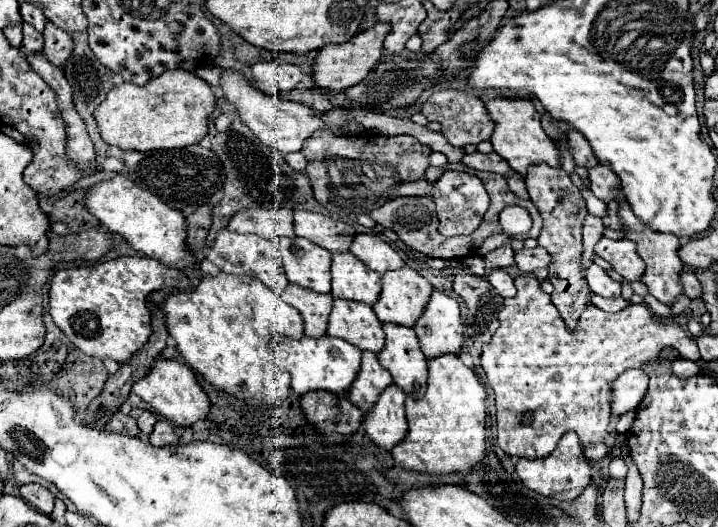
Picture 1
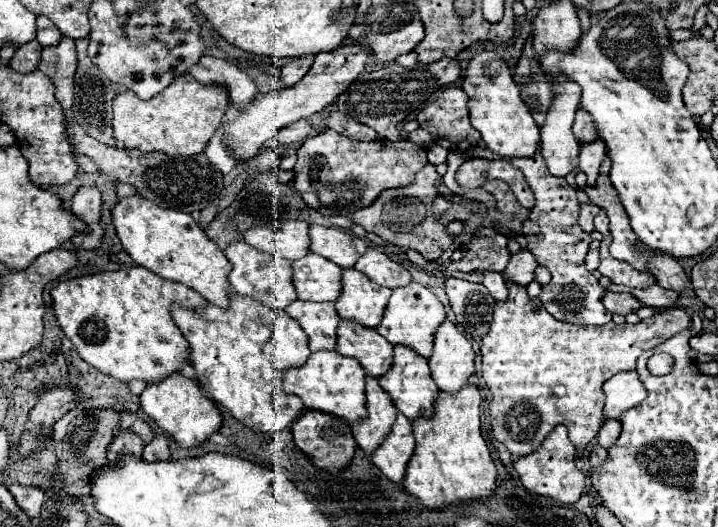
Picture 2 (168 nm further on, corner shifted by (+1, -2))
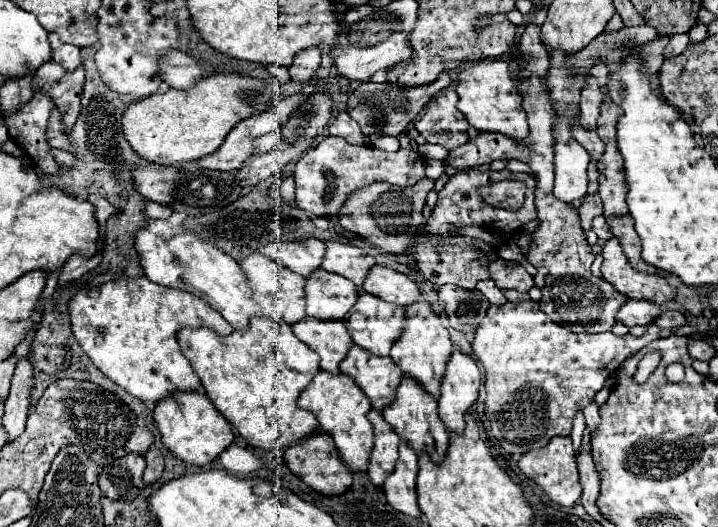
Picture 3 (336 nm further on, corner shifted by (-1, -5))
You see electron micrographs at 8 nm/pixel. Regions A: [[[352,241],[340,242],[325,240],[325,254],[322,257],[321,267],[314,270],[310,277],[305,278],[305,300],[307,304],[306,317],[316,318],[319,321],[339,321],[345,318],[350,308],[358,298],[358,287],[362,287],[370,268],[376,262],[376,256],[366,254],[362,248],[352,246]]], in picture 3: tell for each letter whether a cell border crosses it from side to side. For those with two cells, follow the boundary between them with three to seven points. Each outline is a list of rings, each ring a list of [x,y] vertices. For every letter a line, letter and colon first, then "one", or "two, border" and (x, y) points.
A: two, border (320, 267), (330, 272), (341, 274), (351, 280), (357, 287)

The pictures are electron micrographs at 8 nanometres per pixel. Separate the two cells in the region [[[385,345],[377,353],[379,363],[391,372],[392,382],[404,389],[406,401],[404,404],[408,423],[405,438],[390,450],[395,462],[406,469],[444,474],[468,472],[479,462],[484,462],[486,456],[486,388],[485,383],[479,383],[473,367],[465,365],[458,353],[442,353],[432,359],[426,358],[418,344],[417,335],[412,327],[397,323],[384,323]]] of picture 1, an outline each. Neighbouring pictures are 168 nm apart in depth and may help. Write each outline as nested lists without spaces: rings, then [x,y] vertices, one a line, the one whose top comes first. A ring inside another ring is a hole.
[[[384,323],[382,329],[385,345],[377,353],[379,363],[391,372],[392,382],[404,389],[405,394],[422,397],[427,384],[428,365],[417,335],[412,327],[397,323]]]
[[[442,353],[432,359],[427,358],[428,378],[426,389],[422,397],[414,397],[413,393],[406,394],[404,404],[406,420],[408,423],[405,438],[390,450],[395,462],[406,469],[444,474],[468,472],[479,462],[484,462],[486,456],[486,388],[485,383],[479,383],[473,367],[465,365],[458,353]]]

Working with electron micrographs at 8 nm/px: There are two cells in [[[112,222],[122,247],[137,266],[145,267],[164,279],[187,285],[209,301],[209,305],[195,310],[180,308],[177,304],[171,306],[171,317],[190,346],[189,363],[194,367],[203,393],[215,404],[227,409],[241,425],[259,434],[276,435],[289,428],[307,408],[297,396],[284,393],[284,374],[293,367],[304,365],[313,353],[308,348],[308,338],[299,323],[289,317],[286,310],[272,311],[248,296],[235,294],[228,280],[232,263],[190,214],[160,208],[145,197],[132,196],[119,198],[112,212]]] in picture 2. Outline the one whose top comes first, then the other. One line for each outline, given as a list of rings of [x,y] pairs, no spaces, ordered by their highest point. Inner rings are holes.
[[[132,196],[119,198],[112,212],[112,222],[122,247],[137,266],[145,267],[164,279],[187,285],[213,306],[229,307],[232,288],[228,274],[232,263],[190,214],[160,208],[145,197]]]
[[[231,292],[228,308],[218,308],[209,304],[199,309],[189,310],[180,305],[171,306],[171,317],[190,346],[190,364],[203,393],[215,404],[223,406],[241,425],[259,434],[276,435],[291,426],[295,419],[307,408],[297,396],[288,396],[283,391],[285,371],[300,367],[310,358],[308,338],[299,323],[288,316],[286,310],[272,311],[262,303]]]

